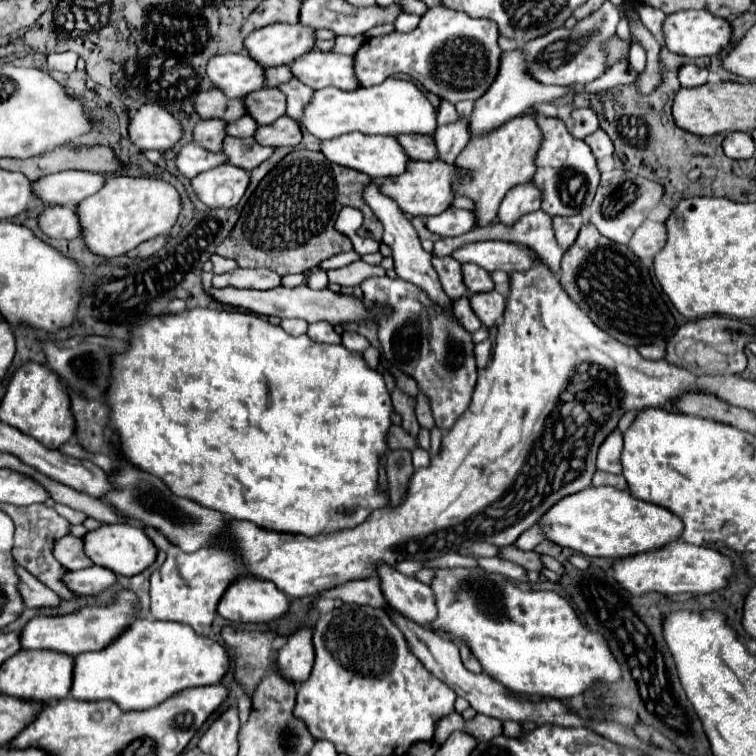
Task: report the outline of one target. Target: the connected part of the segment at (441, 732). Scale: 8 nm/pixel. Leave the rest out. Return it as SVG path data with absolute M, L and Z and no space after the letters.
M448 714L436 722L436 732L434 736L450 736L454 730L468 730L468 722L462 720L460 714Z

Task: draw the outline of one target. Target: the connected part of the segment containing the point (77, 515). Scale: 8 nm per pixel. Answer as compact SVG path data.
M56 504L54 510L56 510L60 516L64 516L66 520L70 520L70 524L82 524L82 522L88 518L82 510L72 510L70 506L60 506L60 504Z

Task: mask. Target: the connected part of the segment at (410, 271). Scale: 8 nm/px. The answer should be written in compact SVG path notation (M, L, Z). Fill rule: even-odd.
M370 182L364 186L364 192L362 192L362 198L364 202L372 208L372 212L378 216L378 220L384 224L384 238L382 242L388 244L392 248L392 258L394 258L394 270L398 272L398 276L406 282L412 282L416 284L420 290L424 290L428 294L428 298L442 310L442 312L448 312L452 308L452 300L448 298L448 294L442 290L440 282L438 282L438 274L436 270L432 268L430 264L430 254L422 248L420 244L420 238L418 238L418 232L414 230L414 226L410 224L410 220L406 218L406 214L400 210L400 206L388 198L382 190L380 190L380 184L376 182Z

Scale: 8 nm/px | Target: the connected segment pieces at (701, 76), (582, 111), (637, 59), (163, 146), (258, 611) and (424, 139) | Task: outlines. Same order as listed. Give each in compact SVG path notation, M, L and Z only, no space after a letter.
M686 64L680 68L678 72L678 80L684 88L694 88L694 86L702 86L708 82L708 70L698 68L696 64Z
M578 108L578 110L572 110L570 118L566 120L566 128L574 138L582 140L594 130L598 130L598 118L590 108Z
M634 40L630 46L630 64L636 72L644 72L646 68L646 50L638 40Z
M144 104L130 116L132 142L144 150L170 150L182 138L182 124L160 104Z
M250 574L236 578L218 604L220 616L232 622L270 622L288 610L288 596L274 582Z
M404 134L404 138L400 138L398 142L404 148L408 148L408 154L412 154L414 160L434 160L434 158L438 158L438 148L436 148L434 136Z

